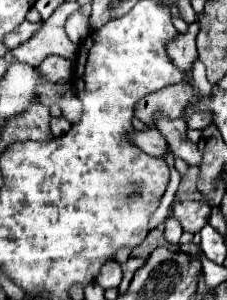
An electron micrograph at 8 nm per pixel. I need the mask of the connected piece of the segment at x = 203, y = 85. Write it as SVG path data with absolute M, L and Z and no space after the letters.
M195 60L195 62L193 62L191 76L193 76L193 82L195 82L195 84L205 92L205 94L211 90L211 84L209 84L207 78L205 78L205 66L203 66L201 60Z

